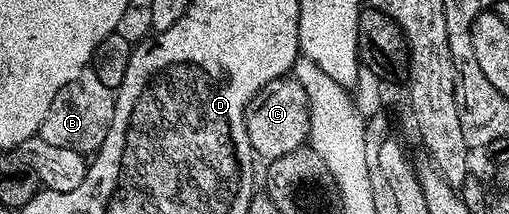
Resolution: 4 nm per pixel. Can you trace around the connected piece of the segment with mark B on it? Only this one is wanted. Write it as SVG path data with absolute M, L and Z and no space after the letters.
M90 67L83 69L72 83L58 92L56 99L52 99L52 107L48 107L48 115L42 120L40 136L55 147L68 148L83 155L97 154L108 135L108 127L112 127L115 96L115 90L104 87Z

